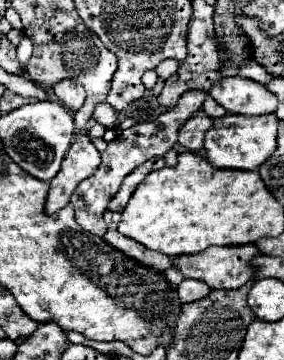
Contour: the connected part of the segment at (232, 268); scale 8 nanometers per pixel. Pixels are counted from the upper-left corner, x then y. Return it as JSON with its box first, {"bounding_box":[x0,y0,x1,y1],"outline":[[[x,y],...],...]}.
{"bounding_box":[172,244,258,290],"outline":[[[254,244],[244,246],[210,246],[204,252],[190,254],[190,256],[176,256],[172,264],[184,274],[184,278],[200,280],[208,284],[210,288],[224,288],[224,290],[236,290],[244,286],[248,280],[254,278],[254,268],[250,268],[250,260],[258,256],[258,248]]]}

